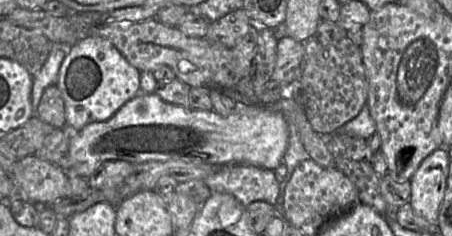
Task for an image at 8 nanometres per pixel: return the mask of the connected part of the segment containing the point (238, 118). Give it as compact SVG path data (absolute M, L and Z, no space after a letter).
M139 93L126 102L110 119L93 122L73 133L67 154L67 177L88 178L105 161L124 160L133 164L150 161L184 161L212 165L252 165L275 170L282 162L289 142L289 126L283 114L273 108L260 105L238 105L232 114L222 116L211 111L170 104L157 94Z

